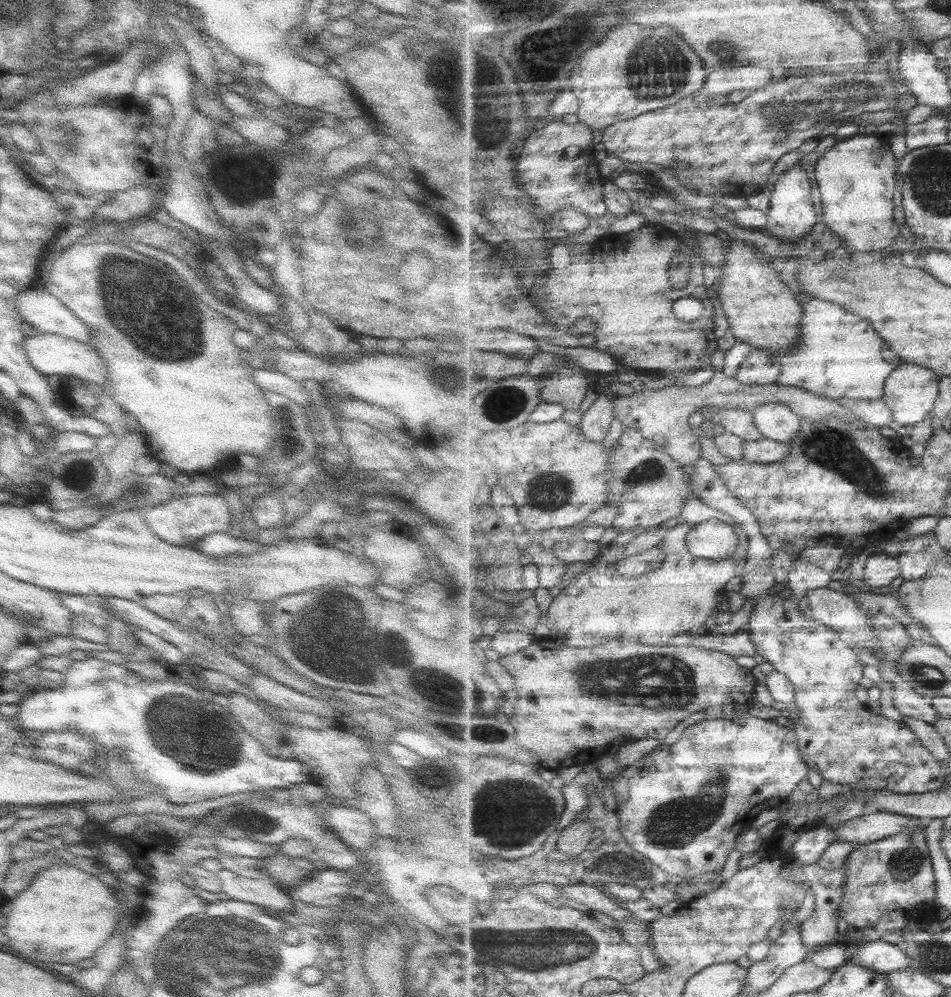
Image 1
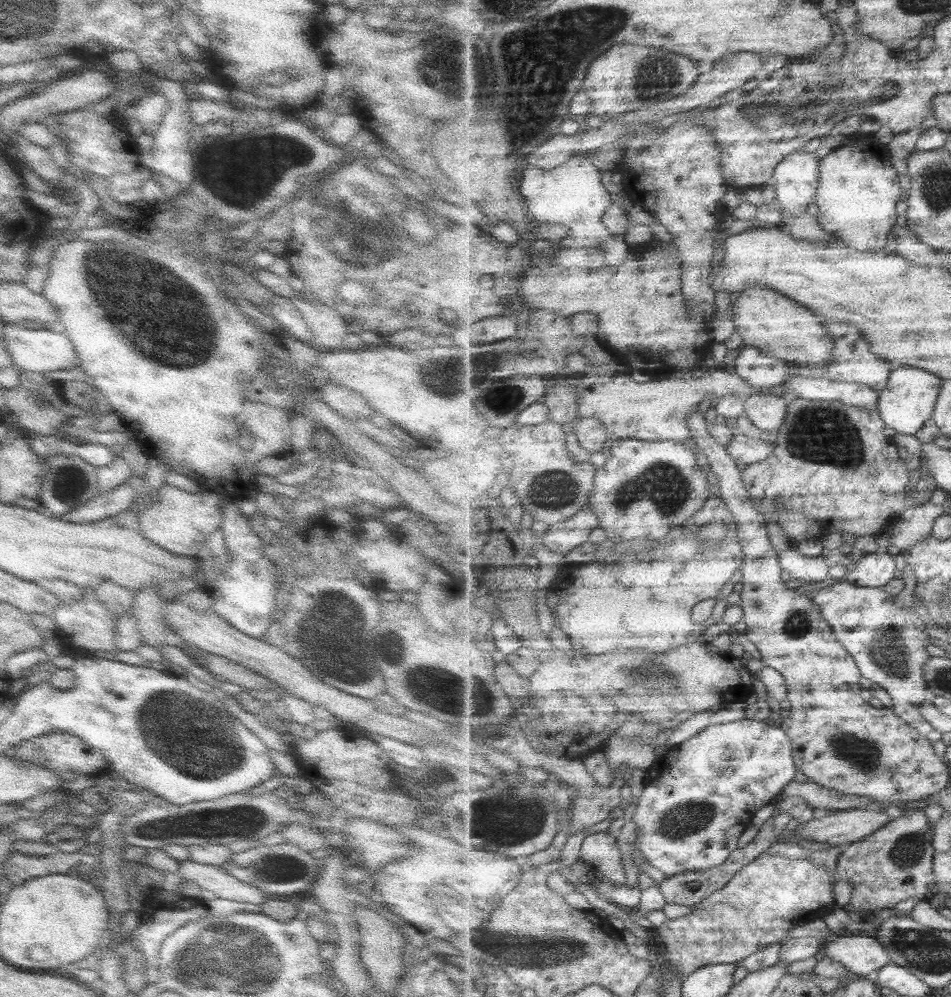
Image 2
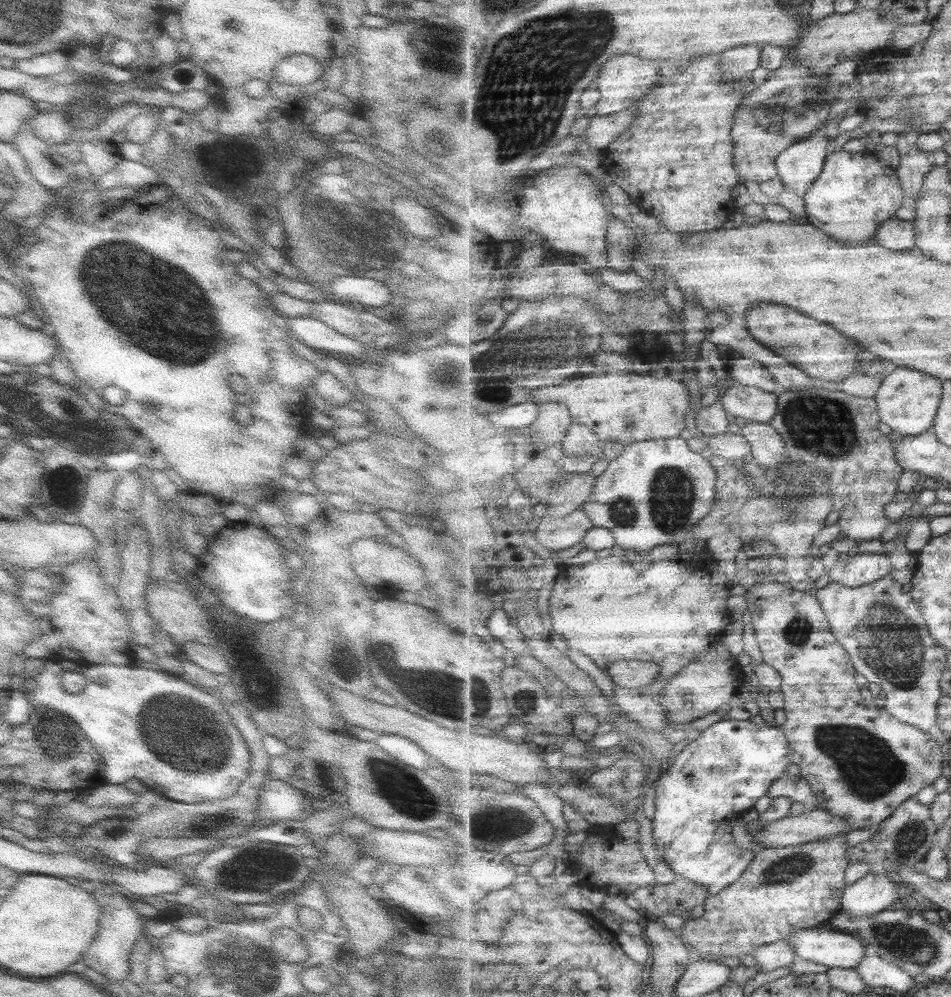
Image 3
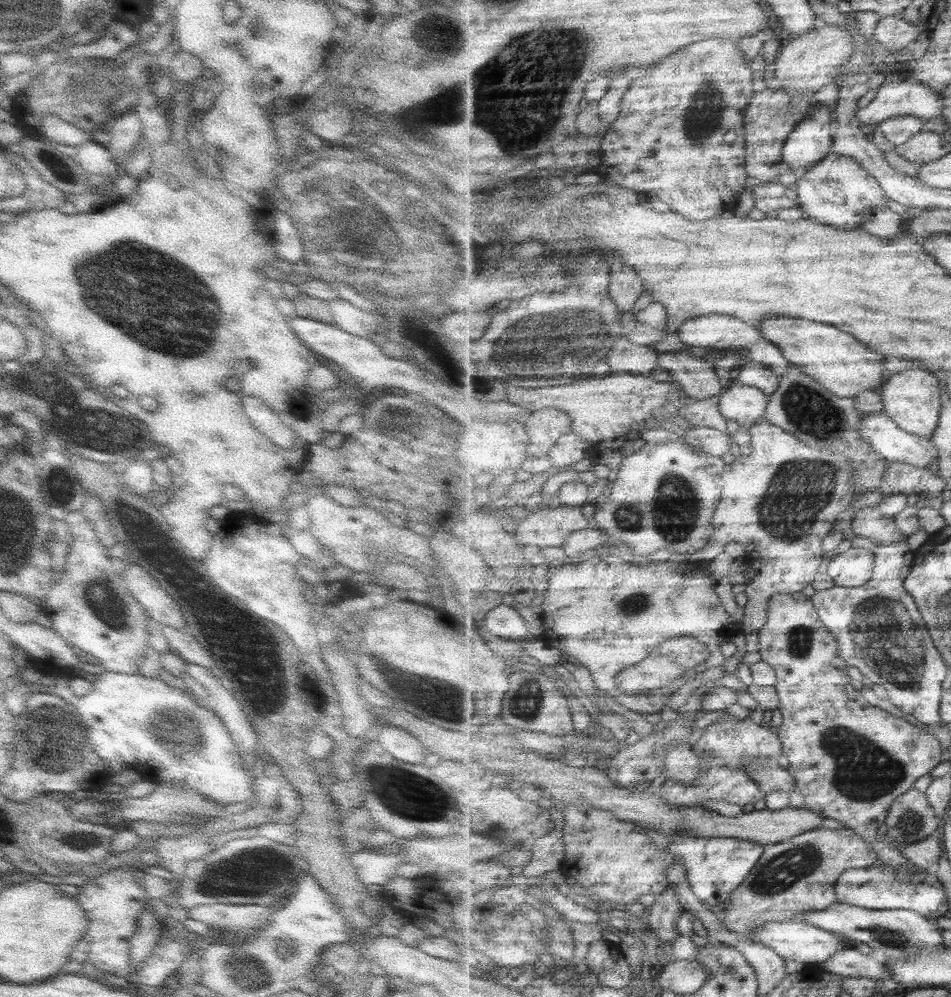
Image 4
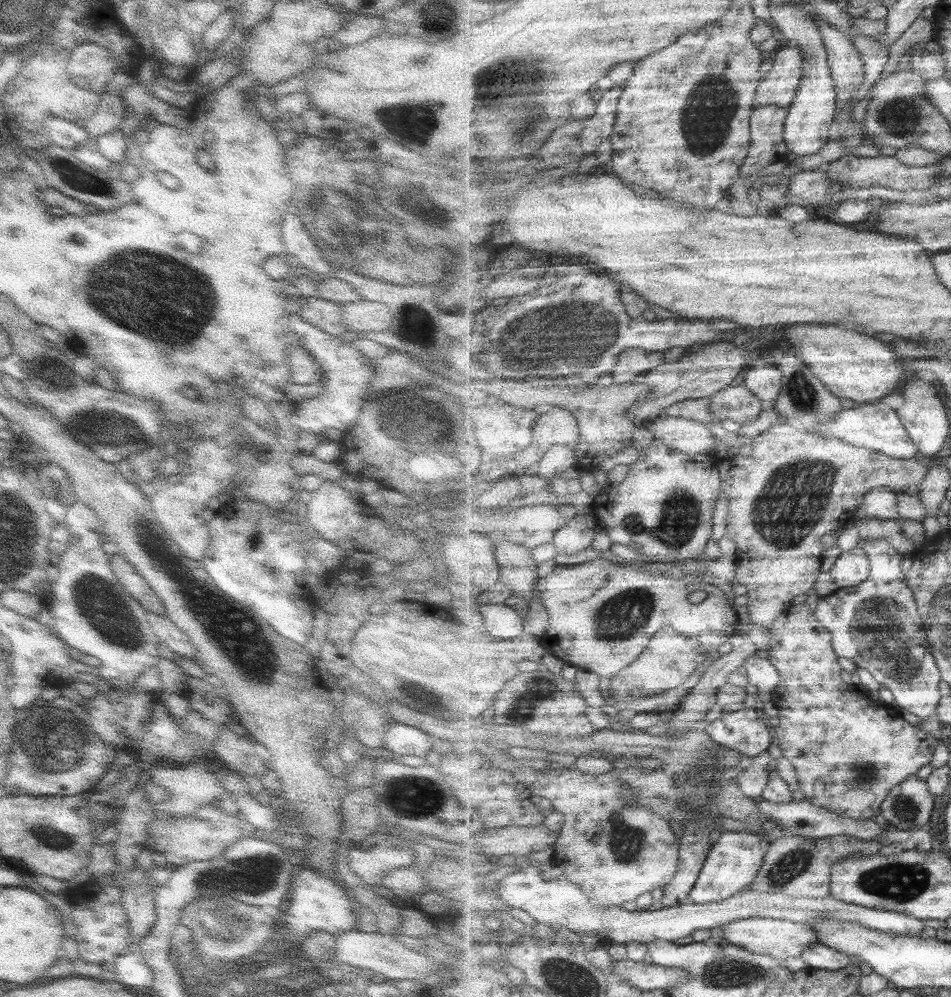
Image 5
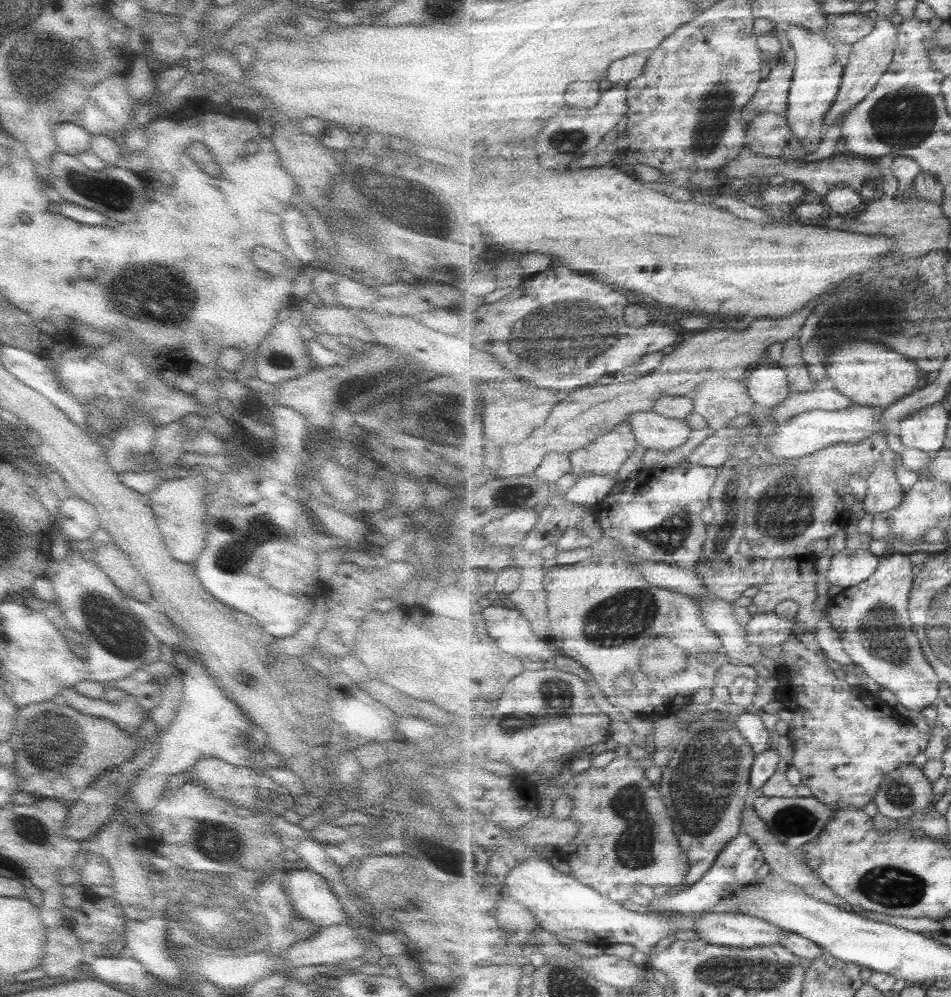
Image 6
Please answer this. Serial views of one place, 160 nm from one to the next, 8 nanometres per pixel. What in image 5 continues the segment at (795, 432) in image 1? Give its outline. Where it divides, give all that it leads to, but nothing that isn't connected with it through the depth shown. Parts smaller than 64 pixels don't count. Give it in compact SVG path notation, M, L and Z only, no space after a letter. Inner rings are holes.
M731 384L712 396L711 410L720 420L751 424L760 417L766 404L743 384Z

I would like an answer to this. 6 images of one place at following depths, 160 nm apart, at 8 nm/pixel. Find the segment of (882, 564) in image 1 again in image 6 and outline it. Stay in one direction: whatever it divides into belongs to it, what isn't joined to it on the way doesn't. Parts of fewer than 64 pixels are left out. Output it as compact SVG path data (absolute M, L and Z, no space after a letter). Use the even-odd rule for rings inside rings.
M843 549L835 552L827 571L827 580L831 585L845 589L860 585L876 572L880 558L870 549Z

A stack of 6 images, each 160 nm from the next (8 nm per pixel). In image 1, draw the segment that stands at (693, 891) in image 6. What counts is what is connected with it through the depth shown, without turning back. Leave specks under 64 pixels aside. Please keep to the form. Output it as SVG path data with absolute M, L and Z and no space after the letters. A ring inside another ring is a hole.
M749 713L733 718L732 720L702 720L687 728L684 728L683 734L679 739L671 745L663 745L662 741L659 746L655 747L647 756L642 758L643 765L639 771L631 778L625 776L617 776L614 779L603 780L606 785L611 785L611 789L616 799L616 816L620 820L620 831L625 837L625 840L645 858L648 858L653 864L662 868L668 875L680 876L686 879L691 879L702 874L721 871L725 868L727 856L731 854L731 850L736 848L736 840L743 830L749 829L751 821L759 812L770 808L779 807L783 802L791 796L791 793L801 785L803 780L806 780L809 774L809 766L805 764L802 750L796 744L795 732L791 727L779 726L780 723L772 720L762 720L755 718L755 715Z

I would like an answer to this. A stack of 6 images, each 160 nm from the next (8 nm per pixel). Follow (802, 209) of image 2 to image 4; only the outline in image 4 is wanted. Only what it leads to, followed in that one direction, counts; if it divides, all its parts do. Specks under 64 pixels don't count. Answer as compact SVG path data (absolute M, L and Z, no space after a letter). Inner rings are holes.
M818 103L818 108L788 136L783 156L785 170L793 172L799 180L815 163L824 161L832 153L834 138L831 130L831 112Z

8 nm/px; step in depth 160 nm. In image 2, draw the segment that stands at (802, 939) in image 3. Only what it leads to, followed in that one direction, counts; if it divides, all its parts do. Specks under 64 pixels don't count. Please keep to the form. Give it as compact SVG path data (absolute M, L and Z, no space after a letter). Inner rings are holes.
M857 934L837 937L831 935L823 946L822 954L844 964L853 976L866 978L873 977L878 970L892 963L892 956L889 954L888 948L885 948L885 945L877 937L859 936Z

